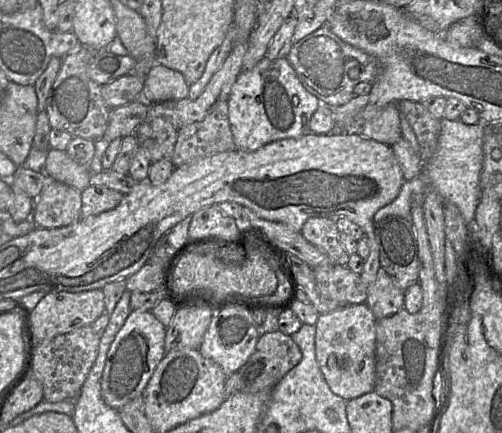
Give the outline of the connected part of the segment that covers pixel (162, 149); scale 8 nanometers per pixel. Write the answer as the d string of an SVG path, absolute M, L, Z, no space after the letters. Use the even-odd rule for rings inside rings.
M157 117L151 122L150 138L141 143L147 151L150 161L171 159L177 141L178 128L168 119Z

